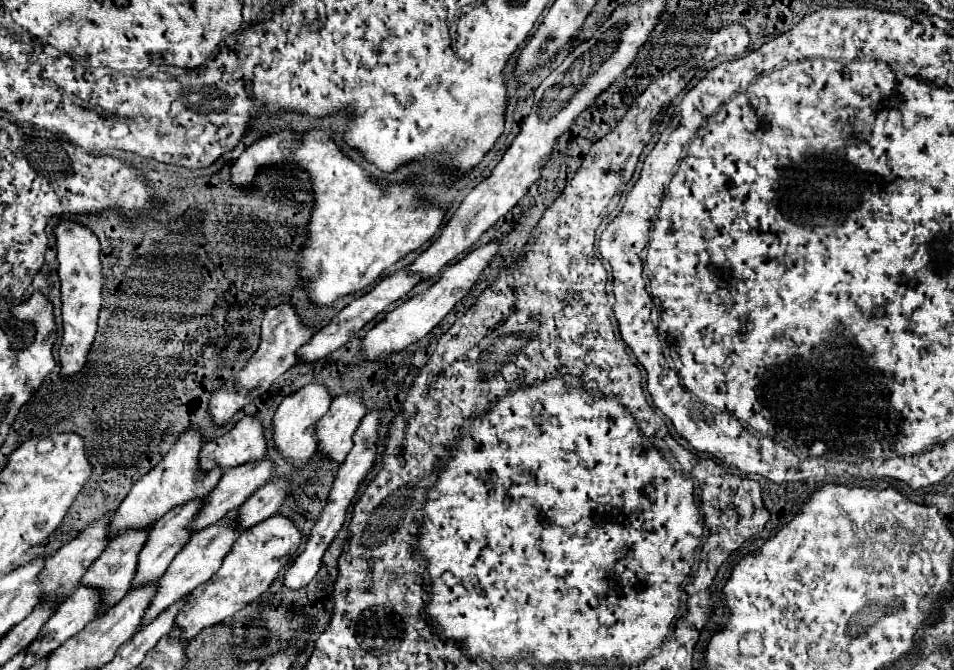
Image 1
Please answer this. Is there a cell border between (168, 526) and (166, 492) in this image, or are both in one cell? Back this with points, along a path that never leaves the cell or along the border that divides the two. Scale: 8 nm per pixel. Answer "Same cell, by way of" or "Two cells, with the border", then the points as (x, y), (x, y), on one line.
Two cells, with the border (148, 531), (159, 519), (162, 519), (162, 516), (170, 512), (172, 508), (178, 507), (180, 504), (190, 503), (196, 498), (204, 498)

